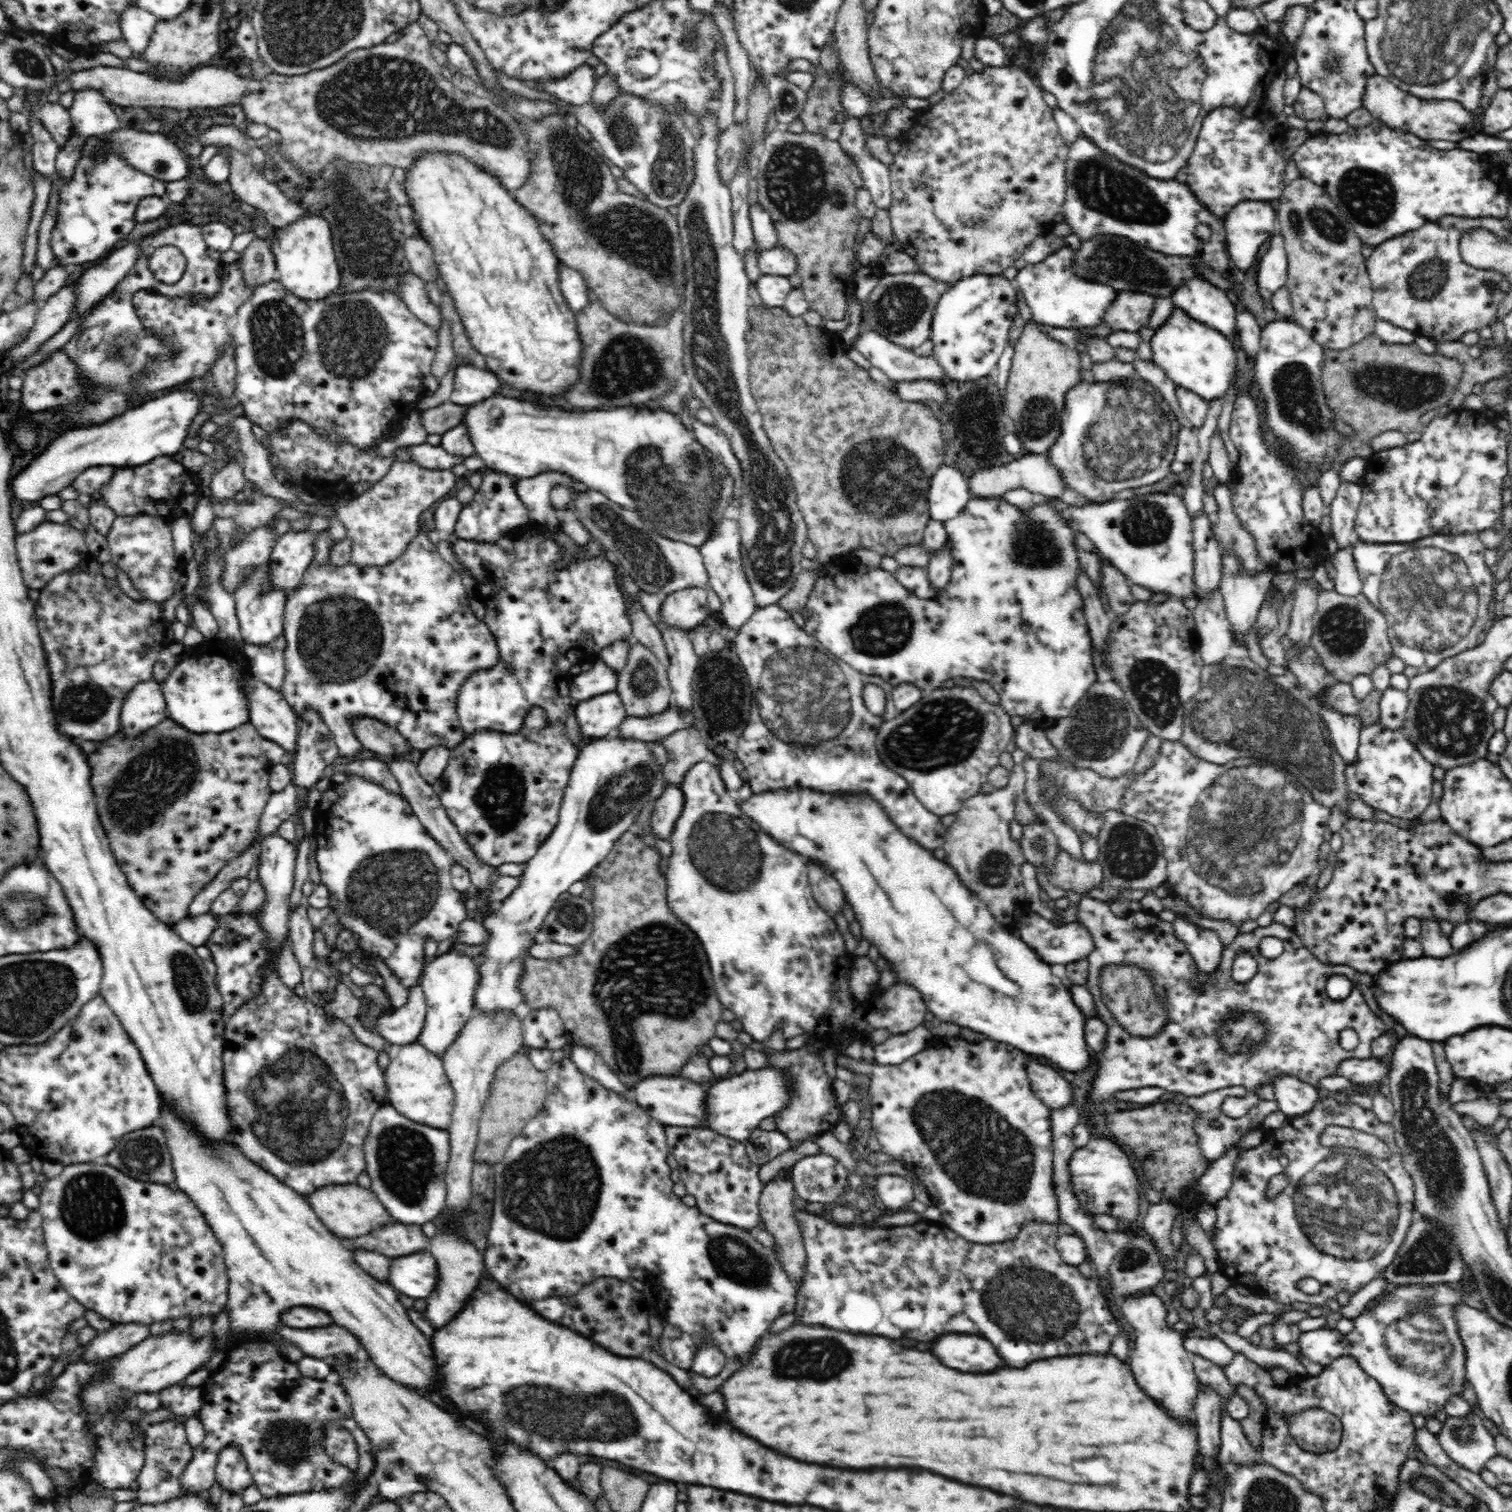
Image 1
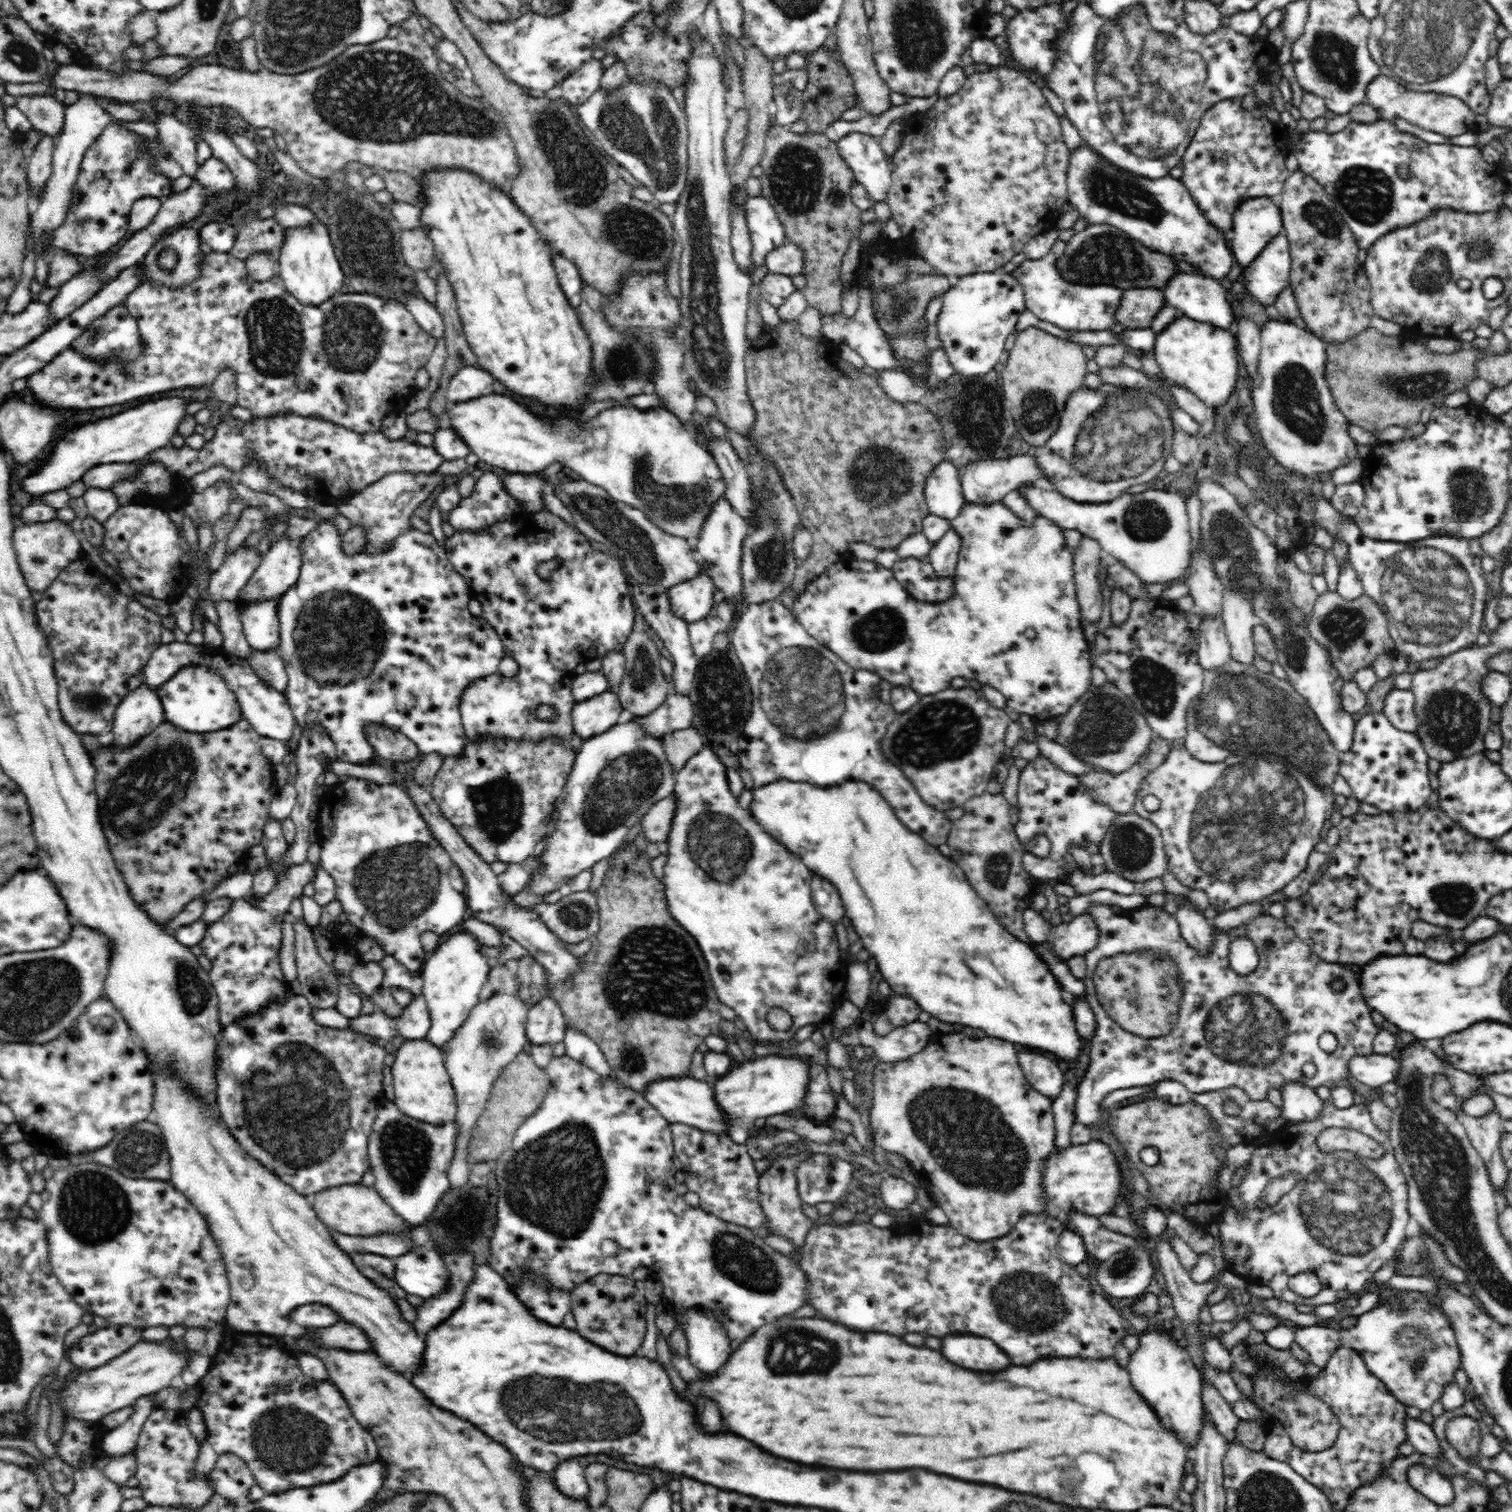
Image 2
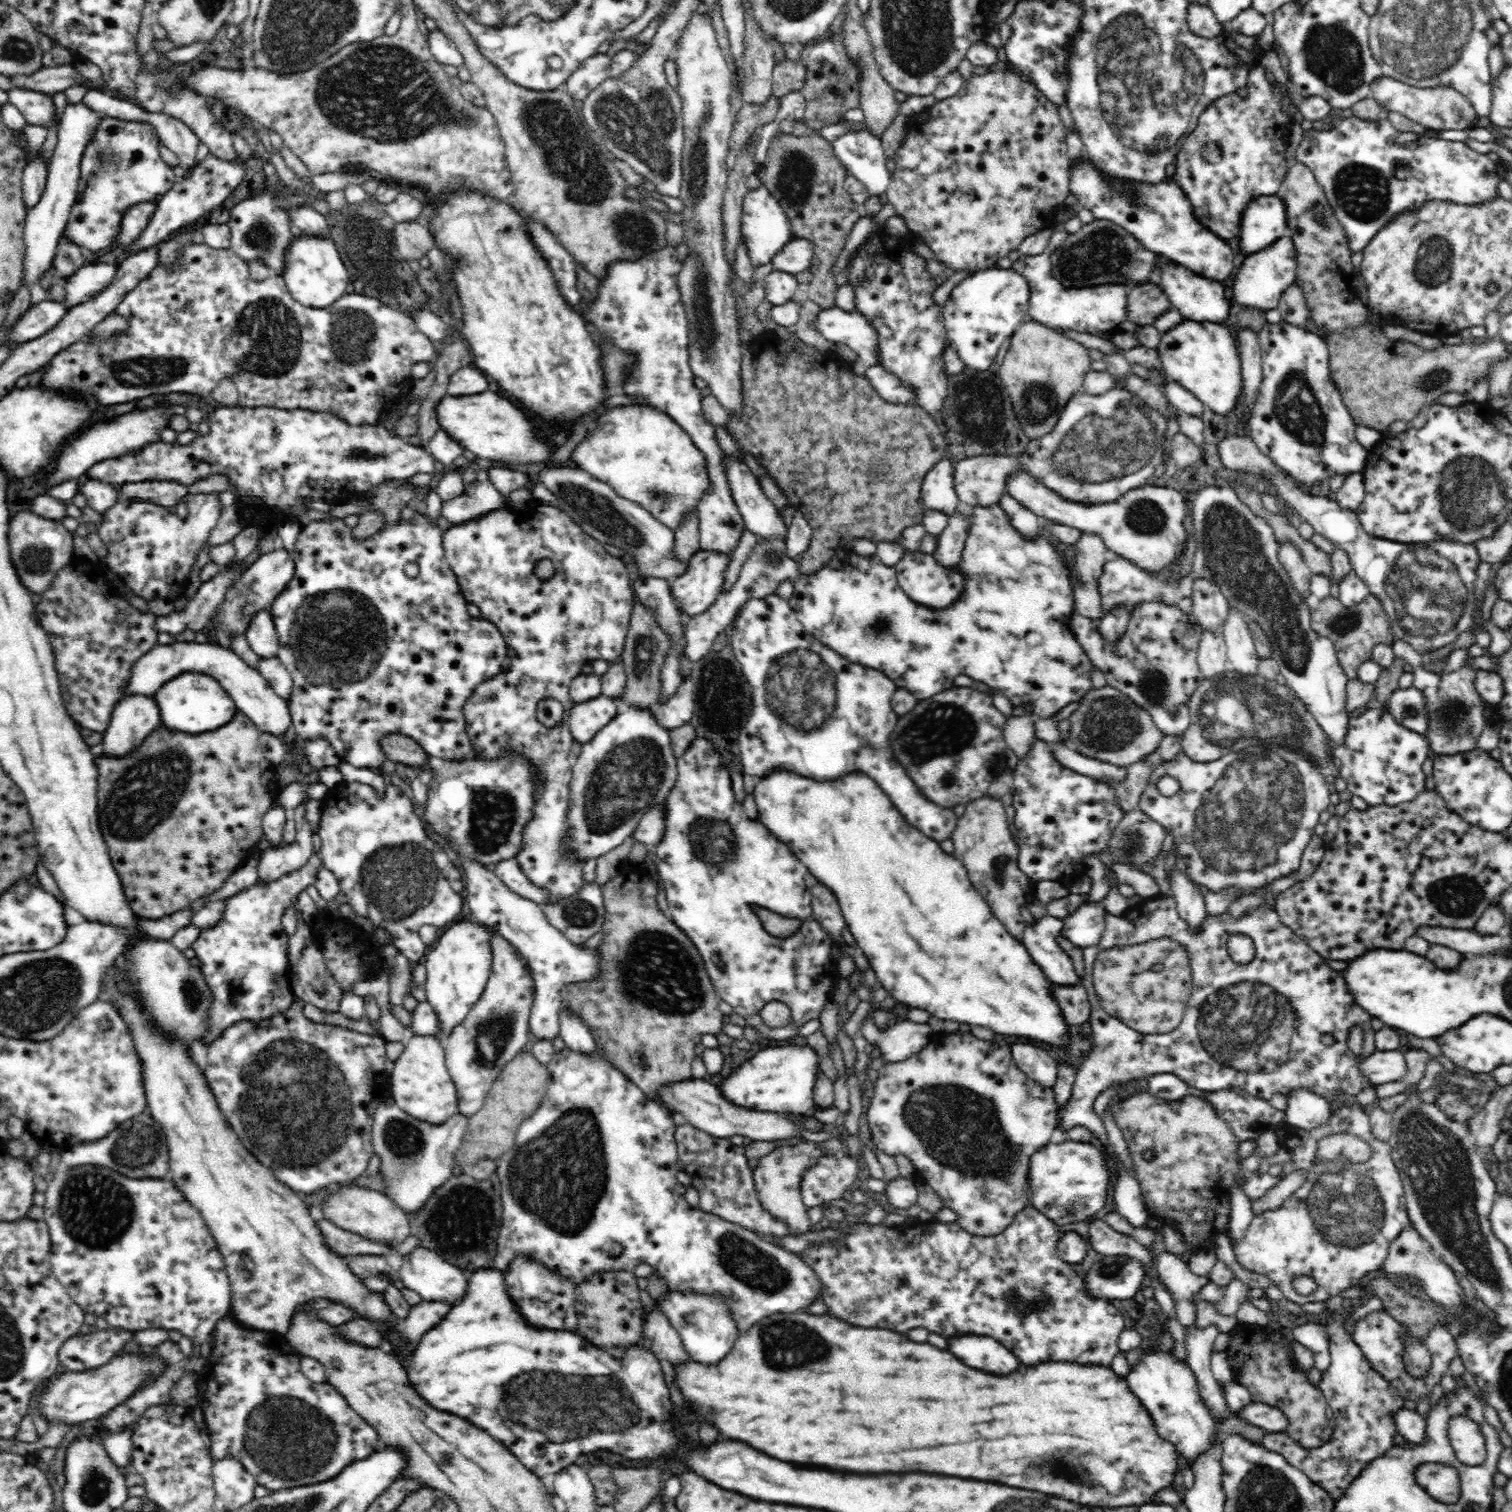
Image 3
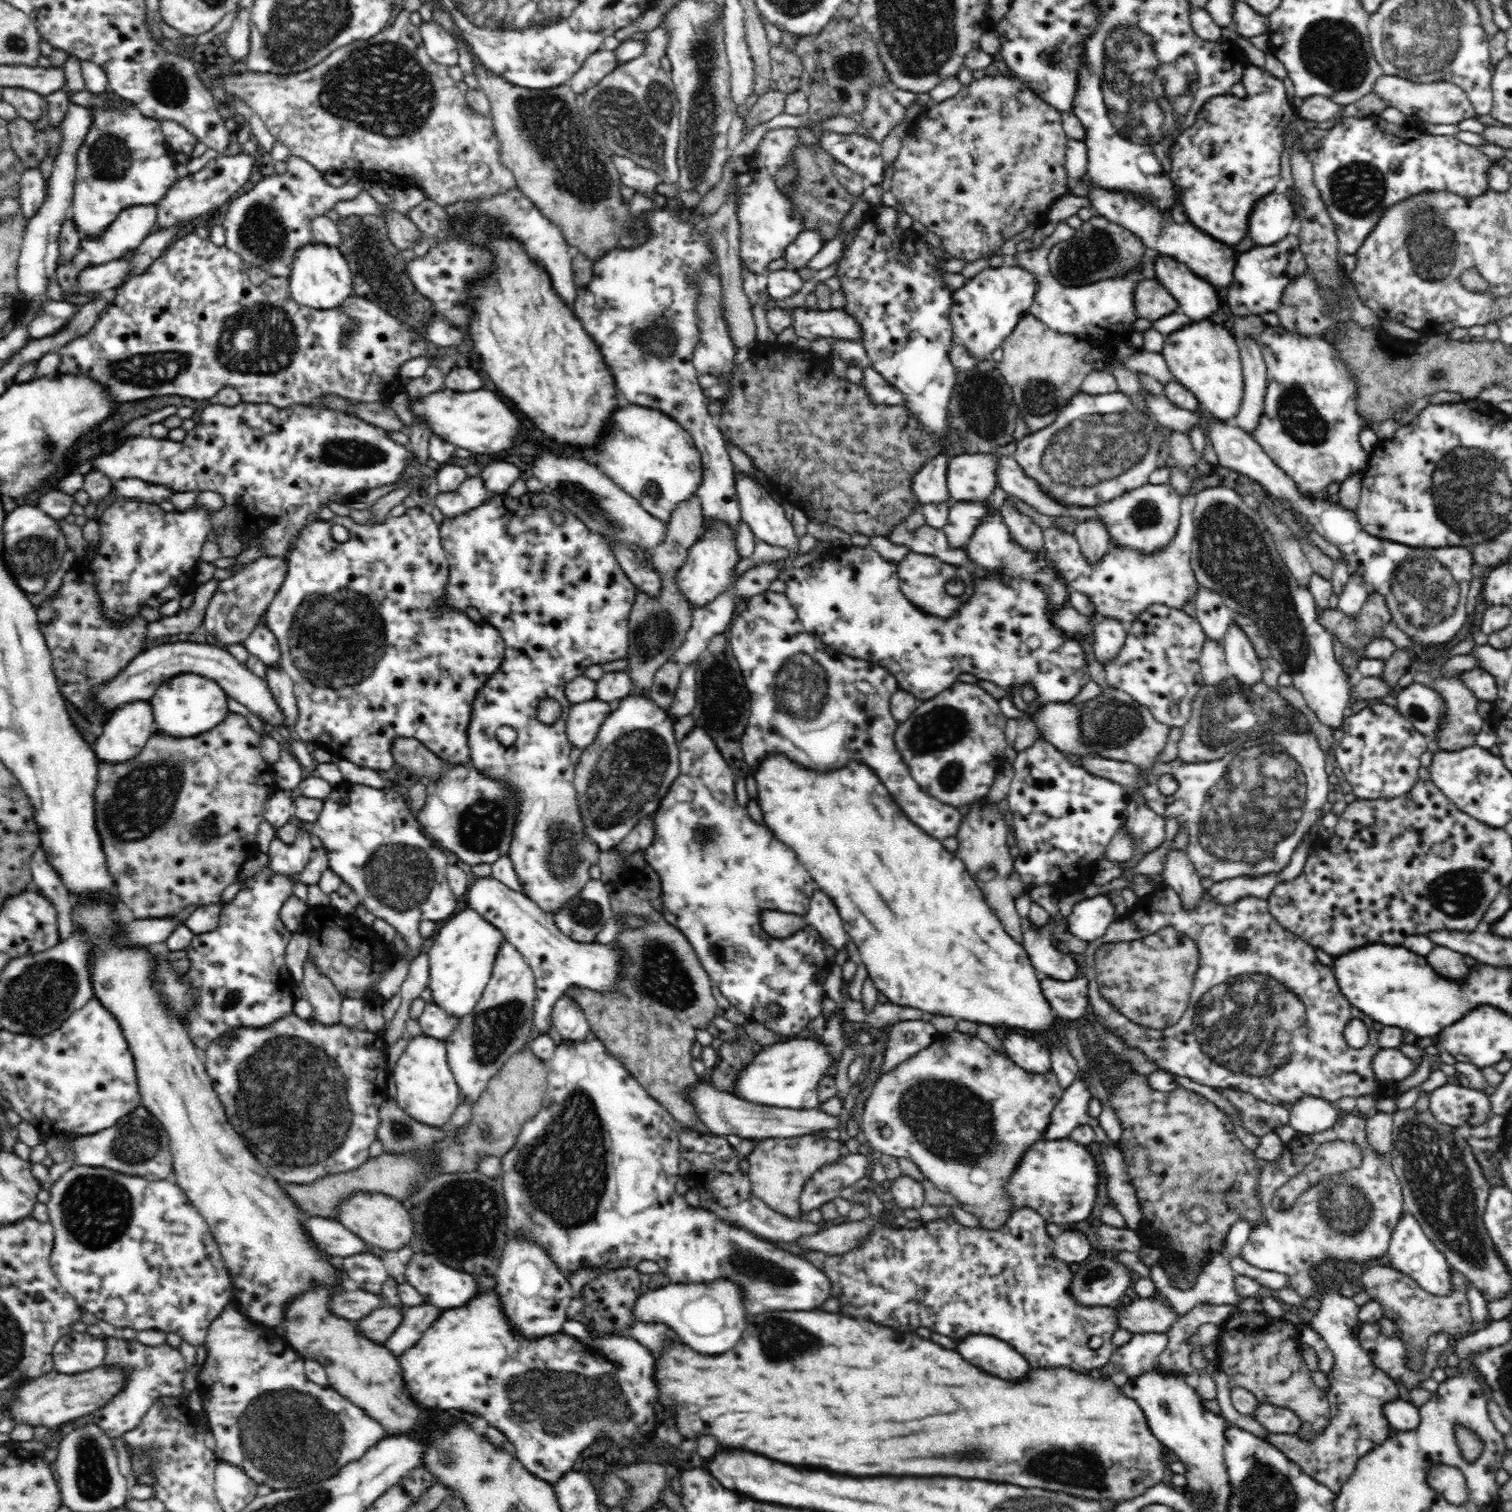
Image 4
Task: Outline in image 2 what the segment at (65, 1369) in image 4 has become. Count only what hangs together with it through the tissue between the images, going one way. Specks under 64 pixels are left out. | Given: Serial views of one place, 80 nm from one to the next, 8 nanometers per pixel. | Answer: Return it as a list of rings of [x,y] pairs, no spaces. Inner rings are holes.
[[[108,1326],[84,1336],[66,1351],[66,1356],[74,1368],[86,1371],[106,1364],[141,1341],[143,1341],[141,1328]]]

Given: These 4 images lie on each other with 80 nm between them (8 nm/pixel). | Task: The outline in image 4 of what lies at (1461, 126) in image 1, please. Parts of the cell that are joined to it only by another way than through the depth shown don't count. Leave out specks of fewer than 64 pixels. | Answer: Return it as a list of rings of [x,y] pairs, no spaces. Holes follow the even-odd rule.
[[[1383,74],[1376,80],[1373,91],[1390,108],[1396,108],[1408,116],[1415,116],[1423,122],[1439,125],[1457,125],[1461,121],[1476,118],[1476,111],[1467,94],[1452,82],[1438,80],[1438,82],[1412,82],[1398,76]]]

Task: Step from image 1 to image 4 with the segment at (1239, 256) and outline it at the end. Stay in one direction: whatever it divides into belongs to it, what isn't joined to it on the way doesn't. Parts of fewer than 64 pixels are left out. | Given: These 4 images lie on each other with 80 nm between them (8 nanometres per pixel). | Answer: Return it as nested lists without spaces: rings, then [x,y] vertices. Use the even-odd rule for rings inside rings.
[[[1274,191],[1256,203],[1248,223],[1248,238],[1258,246],[1270,246],[1295,232],[1295,208],[1289,193]]]

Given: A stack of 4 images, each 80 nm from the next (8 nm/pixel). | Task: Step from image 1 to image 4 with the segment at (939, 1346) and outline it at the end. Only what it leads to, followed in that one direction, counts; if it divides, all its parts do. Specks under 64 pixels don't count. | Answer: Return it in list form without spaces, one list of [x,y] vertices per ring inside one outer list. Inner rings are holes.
[[[970,1335],[958,1342],[956,1352],[960,1352],[964,1360],[1004,1380],[1026,1378],[1026,1374],[1030,1372],[1030,1364],[1024,1360],[1024,1356],[1020,1356],[1004,1340],[996,1340],[992,1336]]]

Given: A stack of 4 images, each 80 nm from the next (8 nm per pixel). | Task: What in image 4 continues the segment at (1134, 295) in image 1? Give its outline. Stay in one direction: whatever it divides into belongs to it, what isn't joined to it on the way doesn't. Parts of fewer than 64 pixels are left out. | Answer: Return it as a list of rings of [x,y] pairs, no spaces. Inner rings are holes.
[[[1157,279],[1140,280],[1135,288],[1135,296],[1136,313],[1140,318],[1150,320],[1150,323],[1179,311],[1178,302],[1172,298],[1172,294],[1168,294],[1168,290]]]

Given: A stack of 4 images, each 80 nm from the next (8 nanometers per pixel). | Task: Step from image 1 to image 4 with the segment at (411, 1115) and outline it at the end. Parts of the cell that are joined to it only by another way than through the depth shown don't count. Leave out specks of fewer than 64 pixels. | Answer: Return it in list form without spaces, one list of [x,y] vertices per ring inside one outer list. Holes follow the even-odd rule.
[[[424,1034],[411,1037],[402,1056],[393,1063],[394,1068],[390,1071],[390,1075],[394,1079],[394,1086],[397,1090],[397,1096],[393,1100],[397,1101],[404,1112],[422,1124],[431,1127],[441,1127],[446,1124],[461,1100],[459,1085],[448,1066],[446,1045],[440,1039]]]

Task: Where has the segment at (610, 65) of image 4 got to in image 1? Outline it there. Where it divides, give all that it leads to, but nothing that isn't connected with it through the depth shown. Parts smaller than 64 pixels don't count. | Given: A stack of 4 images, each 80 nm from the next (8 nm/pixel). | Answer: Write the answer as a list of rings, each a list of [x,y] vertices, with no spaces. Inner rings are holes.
[[[584,64],[563,79],[550,80],[546,84],[538,84],[534,90],[546,92],[564,100],[567,103],[583,105],[591,102],[591,94],[597,78],[594,77],[594,67]]]

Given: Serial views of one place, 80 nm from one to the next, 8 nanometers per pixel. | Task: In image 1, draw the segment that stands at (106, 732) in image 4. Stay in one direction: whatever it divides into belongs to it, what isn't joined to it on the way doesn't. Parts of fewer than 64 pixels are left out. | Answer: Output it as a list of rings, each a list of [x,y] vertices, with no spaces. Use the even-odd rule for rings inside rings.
[[[150,679],[135,684],[120,710],[119,733],[136,738],[168,718],[161,683]]]

